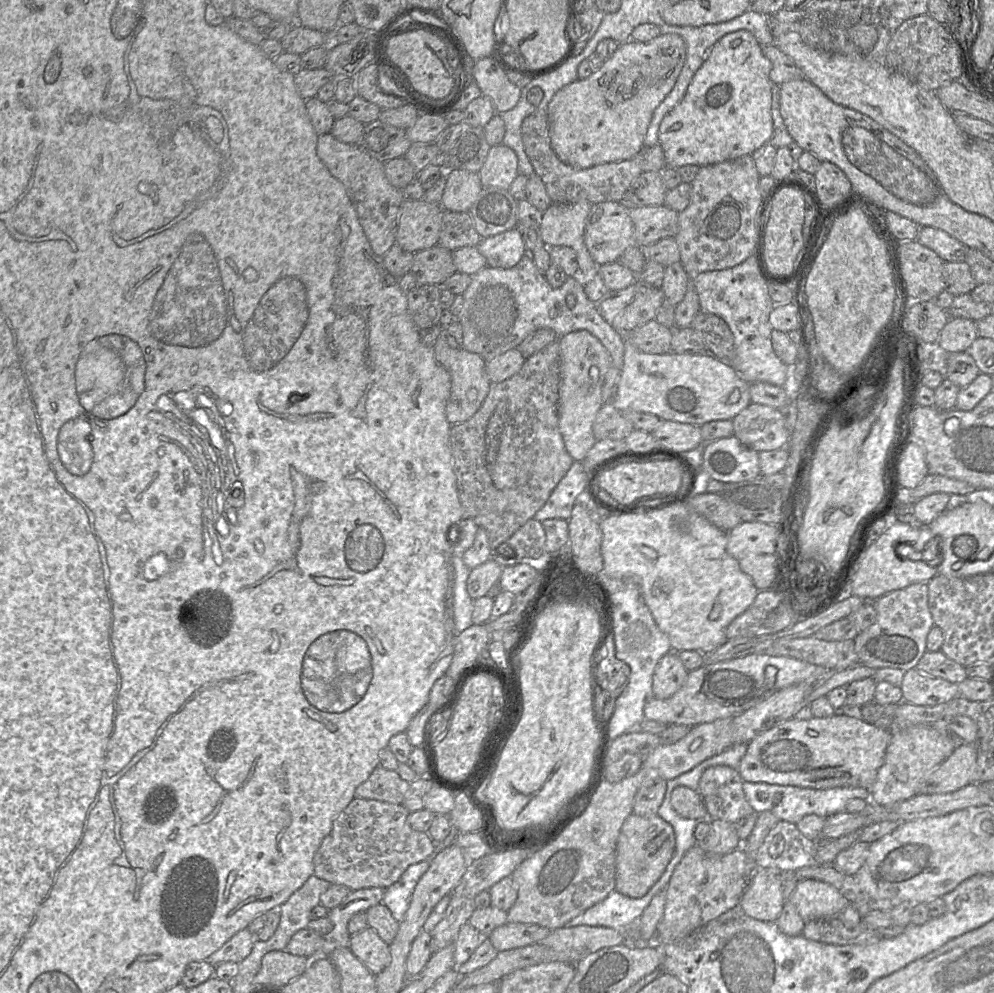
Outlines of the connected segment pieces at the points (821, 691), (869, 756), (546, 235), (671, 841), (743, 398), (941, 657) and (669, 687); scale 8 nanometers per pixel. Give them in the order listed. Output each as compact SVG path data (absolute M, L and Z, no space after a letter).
M860 663L843 670L833 671L829 678L823 681L820 685L812 685L814 689L804 701L802 707L804 705L810 705L814 700L822 696L827 697L829 692L837 687L846 687L853 681L873 677L875 671L876 669Z
M835 713L830 717L812 717L809 720L798 720L793 717L776 724L750 741L747 744L747 750L741 759L738 771L743 782L813 789L863 787L870 790L871 793L878 770L884 763L890 740L890 731L875 727L856 716Z
M588 201L552 203L543 212L539 226L540 238L547 247L567 246L575 251L583 285L597 272L598 267L584 241L586 219L591 206Z
M630 814L624 821L616 845L615 891L633 899L643 898L658 882L676 847L673 827L660 818Z
M624 334L621 335L624 339L624 363L616 393L611 400L617 410L651 413L660 419L701 426L713 420L732 420L751 403L750 384L743 380L728 363L718 359L712 351L682 354L645 353L637 349L630 341L626 341Z
M941 650L926 651L915 667L927 675L959 684L967 678L965 667L950 659Z
M671 650L657 663L653 673L652 693L654 698L670 698L685 684L689 672L678 653Z

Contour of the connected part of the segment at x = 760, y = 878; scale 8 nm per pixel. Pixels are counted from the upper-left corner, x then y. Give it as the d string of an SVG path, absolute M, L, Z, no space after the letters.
M758 868L740 899L745 915L764 922L776 922L786 903L783 895L785 876L777 868Z

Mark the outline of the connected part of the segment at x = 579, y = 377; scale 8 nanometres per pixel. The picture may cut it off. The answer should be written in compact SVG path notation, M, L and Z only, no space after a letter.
M587 330L570 332L559 337L560 387L558 400L558 426L565 447L574 461L583 461L596 442L593 423L603 406L602 385L612 365L609 352L598 338Z

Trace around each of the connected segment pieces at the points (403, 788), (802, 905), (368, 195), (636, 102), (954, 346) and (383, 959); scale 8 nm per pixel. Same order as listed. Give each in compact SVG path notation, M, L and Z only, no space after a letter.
M377 765L354 792L355 798L402 804L410 783L403 780L396 770Z
M808 879L798 882L789 902L792 902L807 923L814 919L839 916L848 900L833 885Z
M331 133L318 135L317 154L329 172L345 186L373 251L383 256L396 242L398 211L404 200L402 189L388 181L384 162L371 156L357 144L339 141Z
M660 34L647 42L630 39L619 44L616 51L590 76L577 79L557 91L548 104L547 118L550 143L559 159L574 168L590 168L628 160L639 153L644 147L653 112L673 89L686 55L686 43L677 34Z
M950 318L942 328L937 343L947 352L964 352L977 337L976 321Z
M371 927L351 935L350 950L374 975L382 972L391 962L390 945Z

